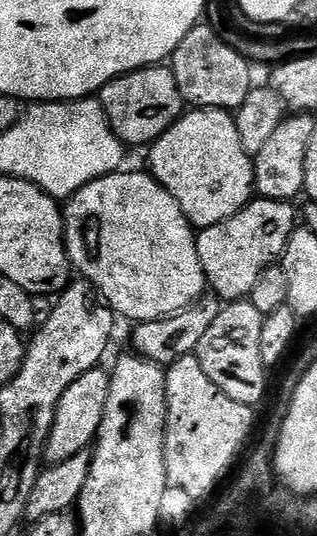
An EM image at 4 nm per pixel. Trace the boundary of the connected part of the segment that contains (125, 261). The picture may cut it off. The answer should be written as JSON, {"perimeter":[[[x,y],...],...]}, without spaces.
{"perimeter":[[[119,170],[94,180],[74,193],[65,205],[66,252],[71,265],[94,285],[99,297],[113,308],[119,317],[127,316],[130,322],[159,320],[175,316],[191,304],[197,304],[207,291],[204,266],[198,253],[196,229],[180,210],[180,202],[160,181],[142,172]]]}

